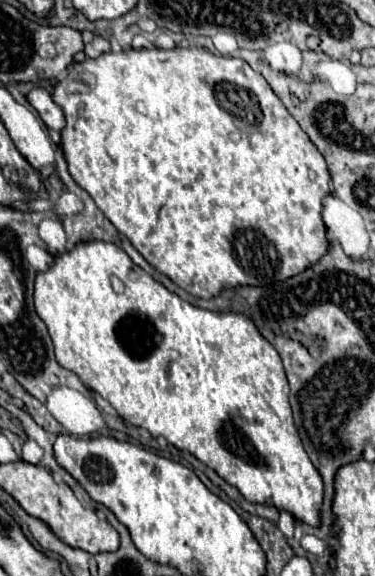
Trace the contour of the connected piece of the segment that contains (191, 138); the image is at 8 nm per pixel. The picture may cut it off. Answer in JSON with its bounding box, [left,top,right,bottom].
[53,47,331,299]

